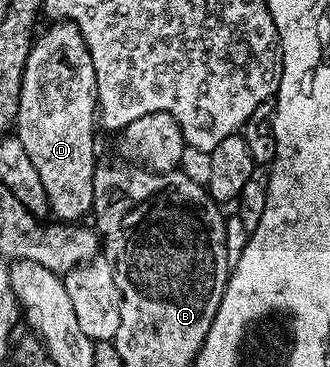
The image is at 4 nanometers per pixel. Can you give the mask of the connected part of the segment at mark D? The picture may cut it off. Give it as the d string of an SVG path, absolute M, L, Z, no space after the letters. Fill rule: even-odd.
M54 20L49 23L50 27L46 31L39 33L35 37L28 56L26 57L26 67L22 73L22 87L20 87L20 96L18 97L18 116L16 119L16 137L20 144L24 144L24 152L28 152L28 160L36 164L36 172L40 172L40 181L44 184L44 192L50 201L50 214L55 219L61 220L66 224L74 224L91 213L93 208L93 176L96 169L94 162L94 122L96 126L96 115L98 108L98 89L96 88L96 68L92 68L92 56L88 52L88 44L84 44L84 36L75 22L69 20Z

